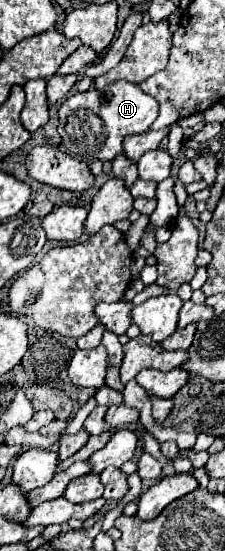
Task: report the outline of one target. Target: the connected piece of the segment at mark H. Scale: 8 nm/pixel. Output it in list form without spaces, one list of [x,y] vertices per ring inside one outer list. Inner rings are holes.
[[[113,82],[103,90],[91,88],[87,92],[69,96],[59,108],[59,134],[73,158],[79,158],[87,164],[95,160],[113,160],[117,154],[121,154],[121,142],[125,136],[149,130],[149,126],[157,118],[157,110],[157,100],[145,94],[137,84]],[[93,112],[97,112],[97,116]]]

